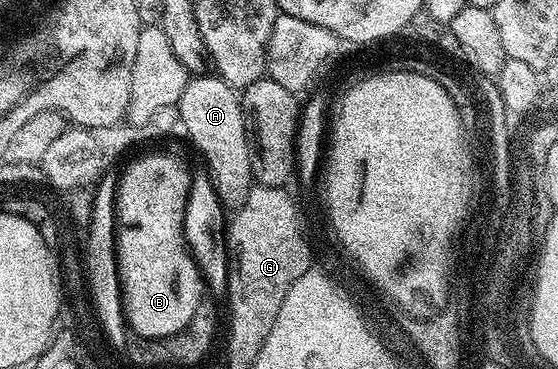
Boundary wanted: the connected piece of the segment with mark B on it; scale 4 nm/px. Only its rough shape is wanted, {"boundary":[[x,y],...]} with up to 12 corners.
{"boundary":[[133,160],[122,183],[129,330],[189,325],[204,298],[186,246],[192,171]]}

